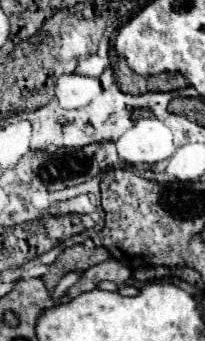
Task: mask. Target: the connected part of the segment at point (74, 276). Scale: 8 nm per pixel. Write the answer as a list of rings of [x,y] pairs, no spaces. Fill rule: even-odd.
[[[82,270],[68,272],[68,274],[66,274],[66,276],[60,280],[60,284],[56,286],[56,290],[52,292],[52,294],[54,294],[54,298],[58,300],[58,298],[60,298],[60,296],[62,296],[62,294],[64,294],[64,292],[66,292],[66,290],[68,290],[68,288],[74,284],[74,282],[78,282],[82,276],[84,276],[84,272],[82,272]]]

